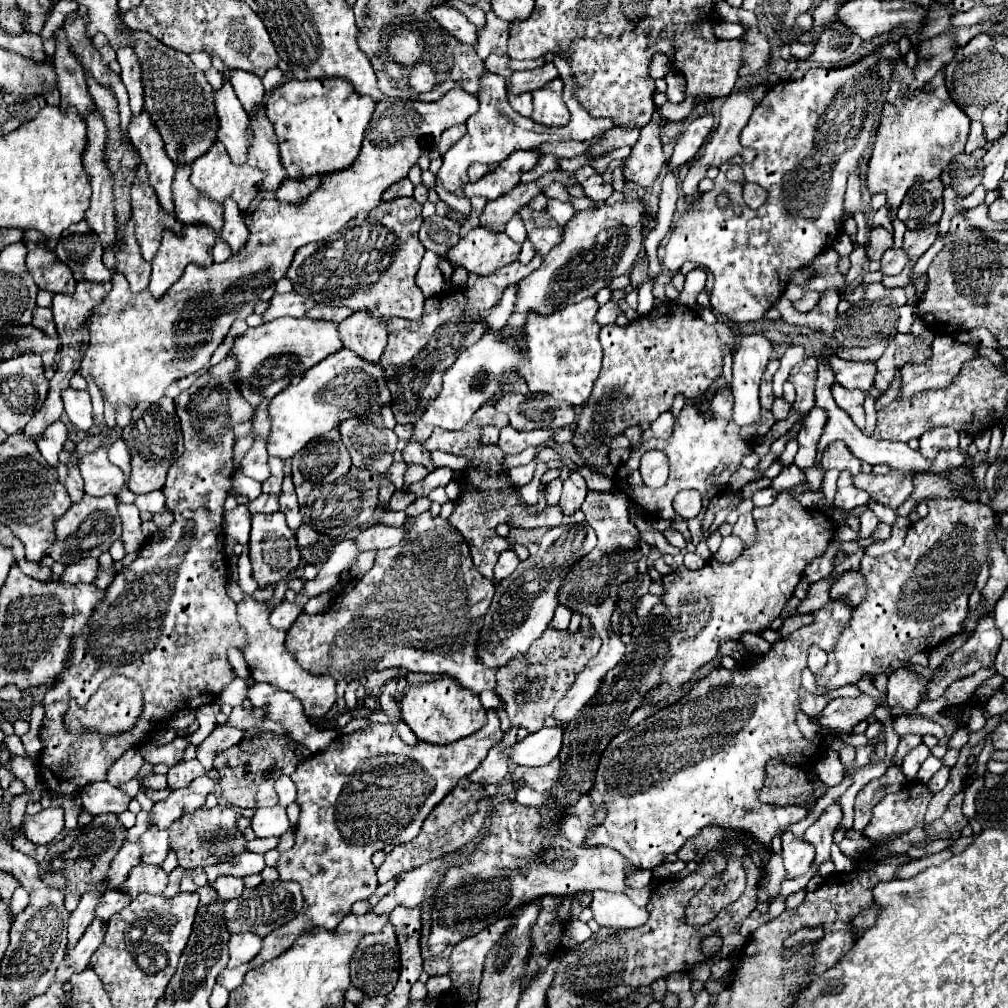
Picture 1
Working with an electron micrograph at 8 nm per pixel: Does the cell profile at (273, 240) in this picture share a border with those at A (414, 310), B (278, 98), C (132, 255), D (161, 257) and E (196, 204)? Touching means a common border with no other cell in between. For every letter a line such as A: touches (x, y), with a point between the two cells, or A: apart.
A: touches (329, 235)
B: touches (360, 148)
C: touches (129, 283)
D: touches (178, 279)
E: apart

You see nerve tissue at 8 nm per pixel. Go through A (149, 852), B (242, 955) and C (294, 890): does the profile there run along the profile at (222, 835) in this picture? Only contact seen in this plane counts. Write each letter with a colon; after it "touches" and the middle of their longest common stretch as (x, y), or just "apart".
A: touches (169, 839)
B: apart
C: apart

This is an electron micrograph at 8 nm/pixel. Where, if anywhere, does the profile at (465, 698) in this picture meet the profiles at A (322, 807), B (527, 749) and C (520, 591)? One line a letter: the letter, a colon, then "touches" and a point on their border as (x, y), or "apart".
A: touches (457, 739)
B: apart
C: apart

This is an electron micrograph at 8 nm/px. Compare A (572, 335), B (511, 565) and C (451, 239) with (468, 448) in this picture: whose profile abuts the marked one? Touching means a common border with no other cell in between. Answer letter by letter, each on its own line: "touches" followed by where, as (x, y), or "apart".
A: touches (454, 429)
B: touches (494, 566)
C: apart

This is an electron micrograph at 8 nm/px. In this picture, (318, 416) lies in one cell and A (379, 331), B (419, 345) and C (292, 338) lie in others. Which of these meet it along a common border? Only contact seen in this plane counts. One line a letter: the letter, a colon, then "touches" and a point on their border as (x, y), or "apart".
A: touches (360, 356)
B: touches (386, 382)
C: touches (322, 359)

